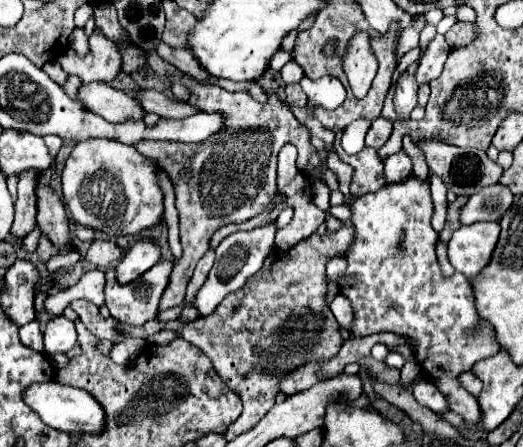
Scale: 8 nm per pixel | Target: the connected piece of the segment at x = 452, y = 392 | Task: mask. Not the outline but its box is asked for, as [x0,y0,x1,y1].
[339,176,499,426]

